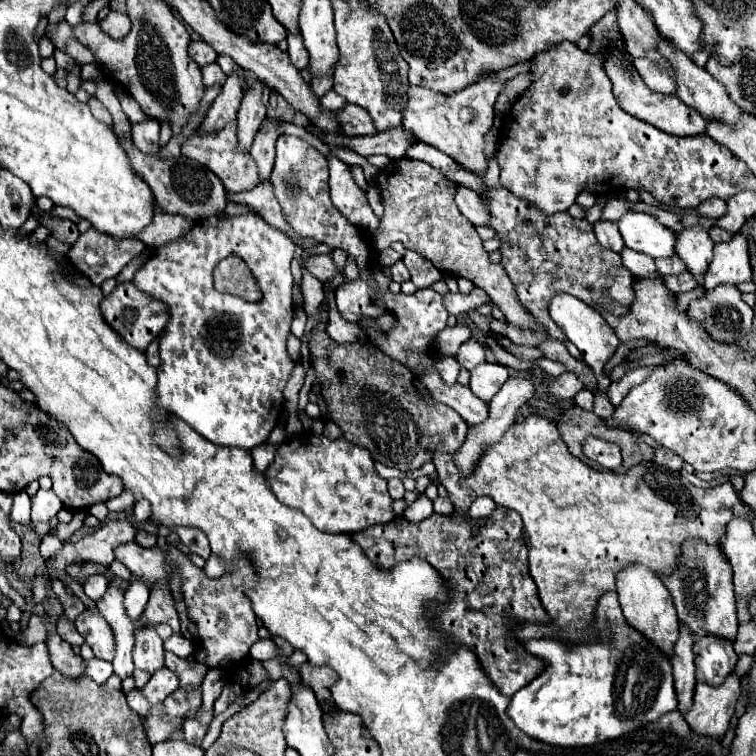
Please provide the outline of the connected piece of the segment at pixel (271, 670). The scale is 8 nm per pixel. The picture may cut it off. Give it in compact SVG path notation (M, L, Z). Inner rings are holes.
M279 659L262 662L262 665L268 672L267 680L276 681L283 677Z

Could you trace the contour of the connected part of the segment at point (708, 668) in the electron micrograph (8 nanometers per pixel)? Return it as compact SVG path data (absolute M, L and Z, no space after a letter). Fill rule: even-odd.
M702 636L694 644L696 656L696 678L698 682L720 684L734 670L738 655L733 642L720 636Z

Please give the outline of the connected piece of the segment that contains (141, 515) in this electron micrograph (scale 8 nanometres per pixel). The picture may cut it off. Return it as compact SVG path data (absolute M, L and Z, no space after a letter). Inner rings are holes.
M146 500L136 502L136 504L134 504L134 520L136 520L138 524L142 524L142 522L146 522L148 518L150 518L150 504L148 504Z

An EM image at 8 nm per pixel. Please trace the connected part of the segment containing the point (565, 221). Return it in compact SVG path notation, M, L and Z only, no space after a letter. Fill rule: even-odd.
M488 188L488 196L484 196L484 200L488 202L490 214L492 214L490 228L494 228L498 238L504 242L500 246L500 250L502 250L502 266L508 272L510 280L514 282L520 302L532 312L534 318L538 318L540 324L546 326L546 330L548 330L548 334L552 338L558 338L562 342L566 340L562 330L548 316L548 304L550 304L552 296L558 294L558 292L572 294L572 296L576 296L576 298L580 298L582 302L588 302L588 304L590 302L600 302L600 304L604 304L616 316L622 316L622 314L628 312L628 310L624 310L620 306L608 306L606 300L604 300L604 286L606 286L606 270L608 270L608 266L622 266L620 254L600 246L600 242L592 234L592 224L600 219L606 204L605 200L597 200L596 204L588 209L585 217L586 220L574 220L568 212L546 216L542 210L536 210L536 206L532 206L530 202L524 202L522 198L516 198L516 194L508 192L506 188Z

